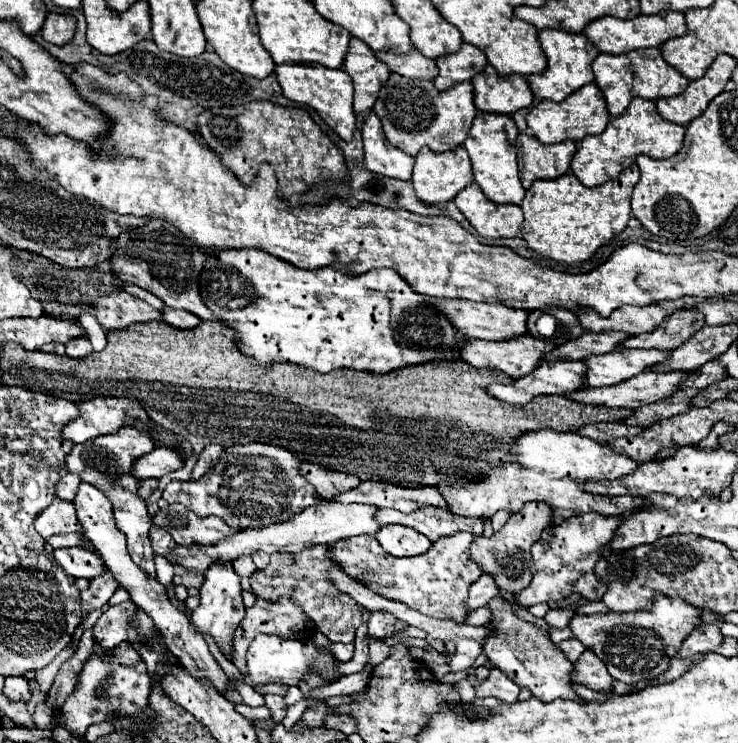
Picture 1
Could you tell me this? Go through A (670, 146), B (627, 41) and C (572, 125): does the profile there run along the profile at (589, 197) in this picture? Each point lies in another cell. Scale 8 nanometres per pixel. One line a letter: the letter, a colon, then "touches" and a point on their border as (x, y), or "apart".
A: touches (602, 182)
B: apart
C: apart

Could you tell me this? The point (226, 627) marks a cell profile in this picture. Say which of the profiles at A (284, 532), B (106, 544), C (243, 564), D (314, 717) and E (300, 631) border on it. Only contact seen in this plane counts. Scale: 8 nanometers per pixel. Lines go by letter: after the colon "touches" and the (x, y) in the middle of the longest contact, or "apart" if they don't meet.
A: touches (215, 563)
B: touches (193, 627)
C: touches (234, 570)
D: apart
E: touches (234, 632)

